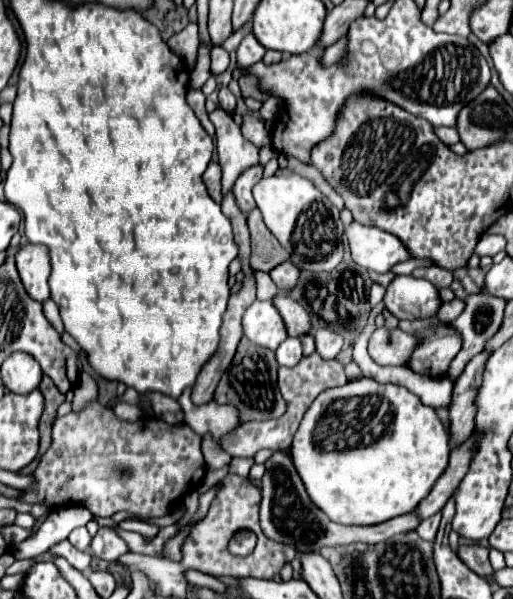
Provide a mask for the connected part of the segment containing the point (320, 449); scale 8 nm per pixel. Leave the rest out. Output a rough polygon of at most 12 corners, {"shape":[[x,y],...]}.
{"shape":[[408,388],[314,400],[290,454],[332,522],[412,512],[450,438]]}

